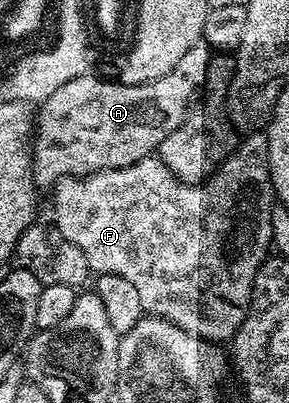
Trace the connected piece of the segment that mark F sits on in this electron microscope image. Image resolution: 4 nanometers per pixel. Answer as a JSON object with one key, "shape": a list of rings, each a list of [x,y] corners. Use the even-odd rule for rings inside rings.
{"shape":[[[266,133],[248,134],[251,135],[236,145],[214,174],[198,184],[180,182],[157,156],[142,158],[125,168],[86,174],[83,178],[62,178],[53,187],[53,224],[65,240],[81,248],[92,275],[125,276],[148,315],[172,322],[207,342],[226,343],[234,338],[247,315],[253,280],[271,246],[273,187],[269,144]]]}

